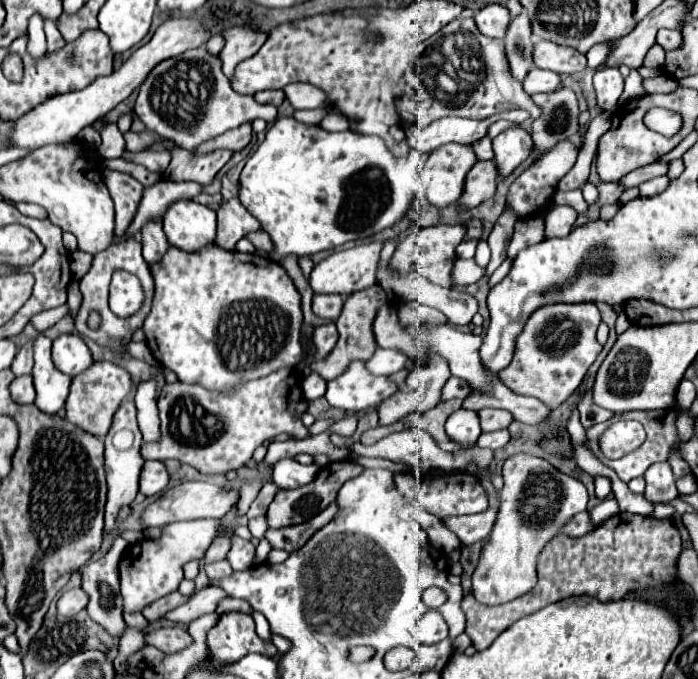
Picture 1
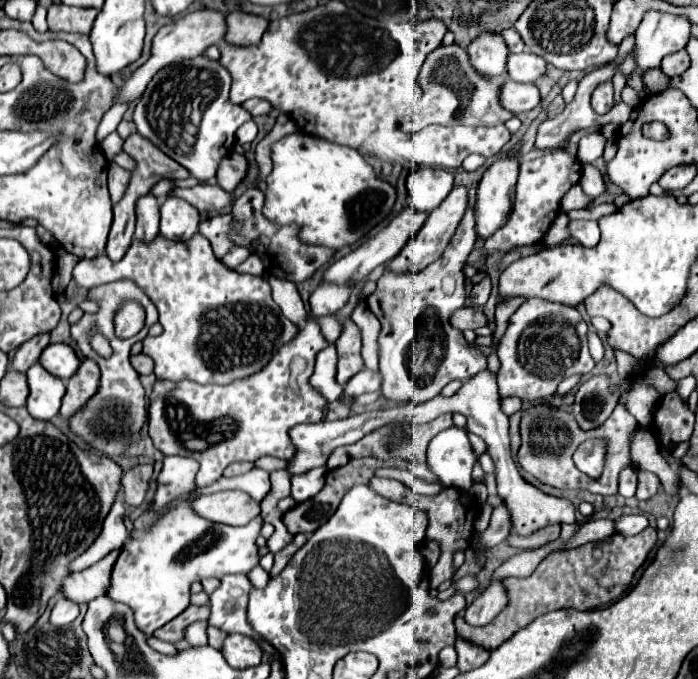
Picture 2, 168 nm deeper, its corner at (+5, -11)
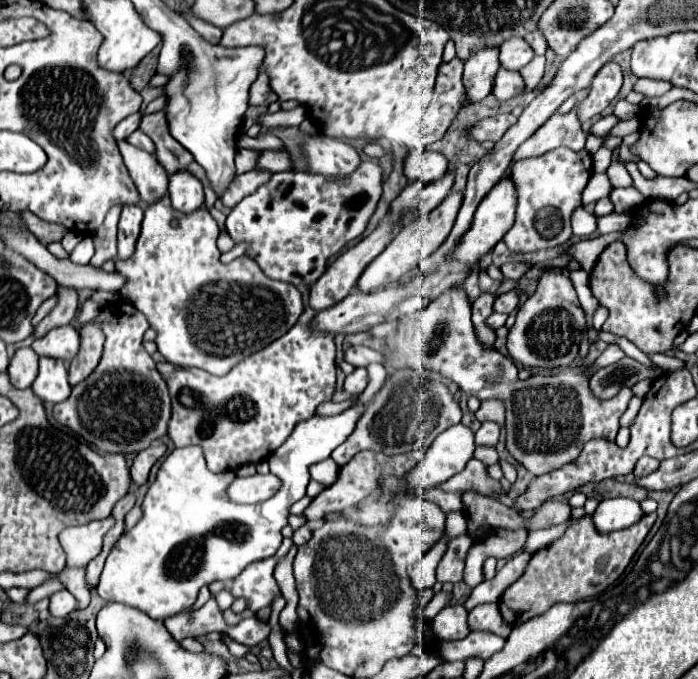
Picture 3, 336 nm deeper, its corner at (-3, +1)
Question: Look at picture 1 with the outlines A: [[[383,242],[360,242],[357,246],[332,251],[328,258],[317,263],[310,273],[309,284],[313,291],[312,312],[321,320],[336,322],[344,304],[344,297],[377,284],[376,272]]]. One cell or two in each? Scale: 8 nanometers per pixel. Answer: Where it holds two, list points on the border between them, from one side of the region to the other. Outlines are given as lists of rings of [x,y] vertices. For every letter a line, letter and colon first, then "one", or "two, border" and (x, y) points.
A: two, border (313, 294), (322, 293), (330, 295), (335, 293), (343, 297)

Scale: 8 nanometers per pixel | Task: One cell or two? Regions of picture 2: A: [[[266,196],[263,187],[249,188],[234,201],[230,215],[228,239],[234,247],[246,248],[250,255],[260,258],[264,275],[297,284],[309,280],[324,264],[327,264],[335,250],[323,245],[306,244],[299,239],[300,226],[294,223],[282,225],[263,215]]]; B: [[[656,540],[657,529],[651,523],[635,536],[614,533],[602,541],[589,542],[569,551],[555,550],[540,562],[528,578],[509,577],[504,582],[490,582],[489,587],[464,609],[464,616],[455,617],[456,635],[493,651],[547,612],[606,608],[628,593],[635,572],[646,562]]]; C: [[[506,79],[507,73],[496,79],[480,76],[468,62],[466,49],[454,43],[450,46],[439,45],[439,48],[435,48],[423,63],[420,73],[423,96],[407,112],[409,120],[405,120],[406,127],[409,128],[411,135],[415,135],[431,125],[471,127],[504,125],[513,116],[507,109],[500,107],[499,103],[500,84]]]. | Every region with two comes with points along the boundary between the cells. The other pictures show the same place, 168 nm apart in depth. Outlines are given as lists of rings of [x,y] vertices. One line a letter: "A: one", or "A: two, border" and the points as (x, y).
A: one
B: two, border (503, 582), (507, 601), (491, 621), (484, 625), (471, 625), (461, 617)
C: one

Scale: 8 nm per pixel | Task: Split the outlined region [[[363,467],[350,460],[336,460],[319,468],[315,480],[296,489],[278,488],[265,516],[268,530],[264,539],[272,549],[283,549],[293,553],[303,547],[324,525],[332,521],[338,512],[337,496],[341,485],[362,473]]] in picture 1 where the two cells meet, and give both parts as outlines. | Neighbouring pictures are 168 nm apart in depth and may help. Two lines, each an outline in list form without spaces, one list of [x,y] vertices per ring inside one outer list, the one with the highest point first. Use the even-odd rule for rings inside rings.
[[[336,460],[323,468],[319,468],[319,474],[316,474],[315,480],[311,483],[296,487],[296,489],[278,488],[265,516],[268,528],[287,528],[310,521],[312,517],[316,517],[316,514],[320,514],[334,500],[337,500],[341,485],[344,485],[349,479],[360,475],[362,470],[361,465],[350,460]]]
[[[334,500],[324,511],[316,514],[316,517],[312,517],[310,521],[305,521],[304,524],[280,529],[268,528],[264,534],[264,539],[272,546],[272,549],[283,549],[288,553],[293,553],[293,551],[303,547],[314,533],[332,521],[337,512],[338,503],[337,500]]]

